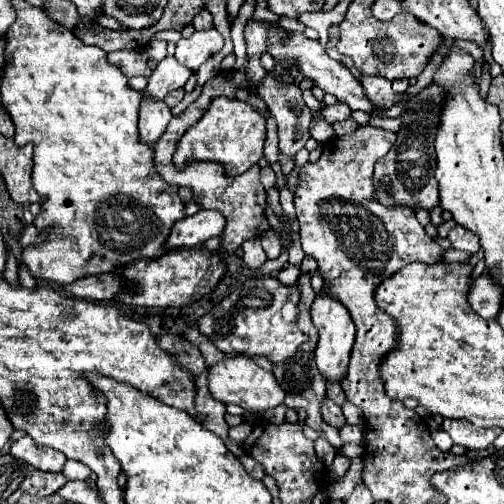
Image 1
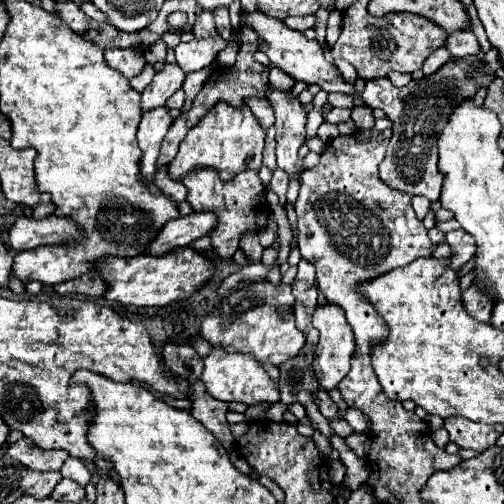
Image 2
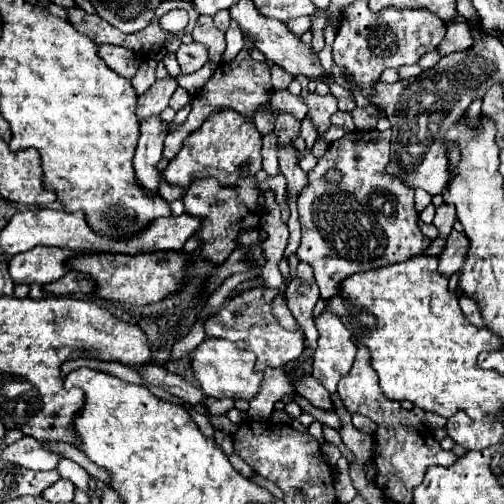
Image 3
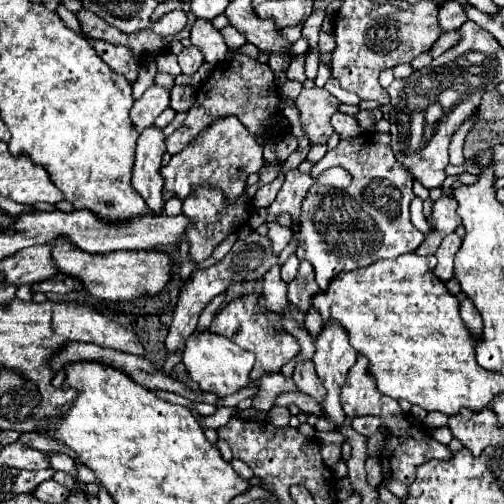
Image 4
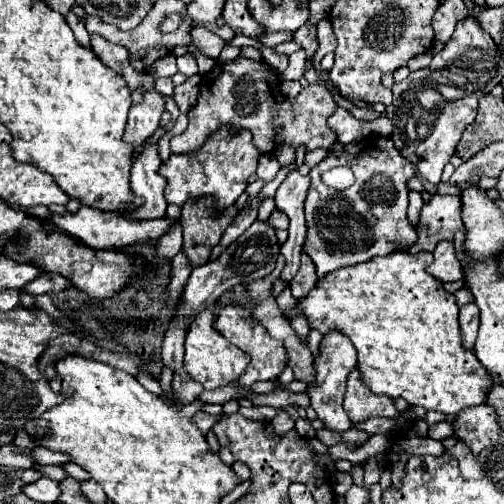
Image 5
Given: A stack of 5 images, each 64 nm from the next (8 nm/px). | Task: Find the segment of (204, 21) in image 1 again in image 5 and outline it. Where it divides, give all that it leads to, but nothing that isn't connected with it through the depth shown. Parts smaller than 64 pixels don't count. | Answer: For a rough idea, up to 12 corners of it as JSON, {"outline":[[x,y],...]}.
{"outline":[[202,24],[190,30],[192,44],[216,60],[226,42]]}

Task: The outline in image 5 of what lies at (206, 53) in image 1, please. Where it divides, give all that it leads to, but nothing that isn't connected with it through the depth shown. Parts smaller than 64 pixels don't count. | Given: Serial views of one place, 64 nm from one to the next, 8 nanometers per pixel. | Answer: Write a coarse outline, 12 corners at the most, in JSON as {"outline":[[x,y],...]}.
{"outline":[[192,52],[178,56],[178,70],[184,76],[198,72]]}

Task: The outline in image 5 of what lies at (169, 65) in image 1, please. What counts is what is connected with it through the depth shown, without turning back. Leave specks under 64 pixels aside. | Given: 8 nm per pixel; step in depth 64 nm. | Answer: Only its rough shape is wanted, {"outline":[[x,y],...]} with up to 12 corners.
{"outline":[[146,90],[130,108],[124,140],[136,148],[156,132],[164,94]]}

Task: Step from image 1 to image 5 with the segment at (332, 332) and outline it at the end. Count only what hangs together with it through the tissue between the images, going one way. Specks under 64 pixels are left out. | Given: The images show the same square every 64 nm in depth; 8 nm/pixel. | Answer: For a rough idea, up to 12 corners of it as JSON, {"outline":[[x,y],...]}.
{"outline":[[342,332],[318,346],[312,408],[330,430],[350,430],[342,408],[356,348]]}

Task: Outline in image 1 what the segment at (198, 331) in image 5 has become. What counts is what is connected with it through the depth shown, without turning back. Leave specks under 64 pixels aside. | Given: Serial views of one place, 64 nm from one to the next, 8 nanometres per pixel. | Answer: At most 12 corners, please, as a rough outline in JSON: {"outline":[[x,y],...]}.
{"outline":[[244,356],[212,366],[210,394],[248,412],[284,402],[272,372]]}

